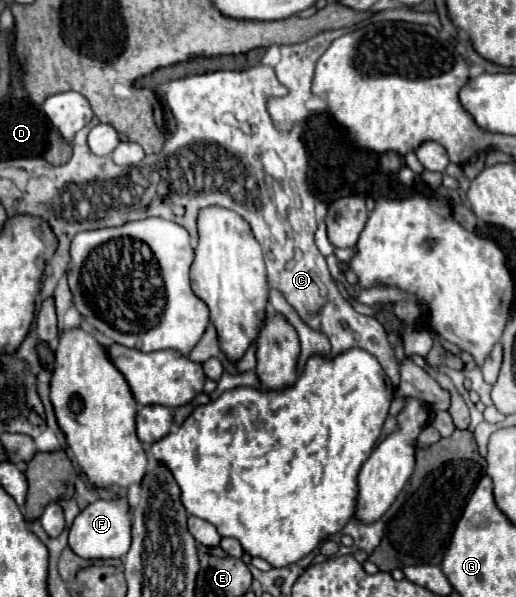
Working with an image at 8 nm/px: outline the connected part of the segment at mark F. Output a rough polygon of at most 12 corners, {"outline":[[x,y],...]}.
{"outline":[[126,496],[84,508],[68,546],[86,560],[124,558],[132,542]]}

